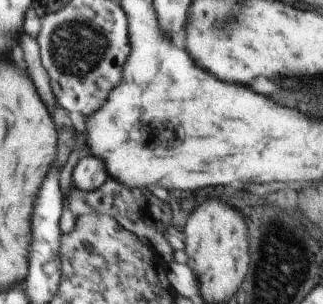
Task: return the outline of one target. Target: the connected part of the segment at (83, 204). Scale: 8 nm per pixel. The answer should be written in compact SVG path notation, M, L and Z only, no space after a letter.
M109 177L103 185L92 192L79 191L72 187L70 193L65 196L67 207L75 215L90 213L107 214L113 216L119 225L134 233L139 239L146 243L157 255L170 263L173 261L173 247L167 242L162 231L168 231L171 227L171 208L169 204L162 203L148 188L126 188L119 182Z

